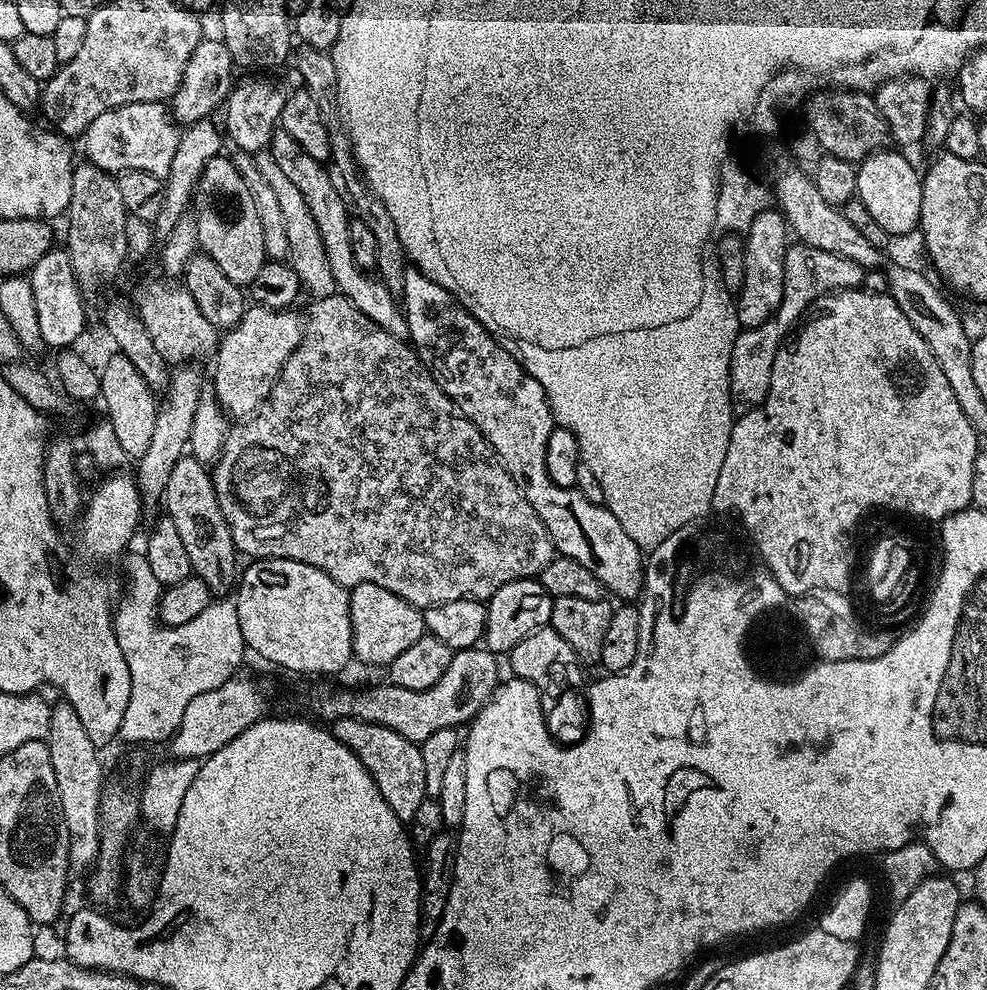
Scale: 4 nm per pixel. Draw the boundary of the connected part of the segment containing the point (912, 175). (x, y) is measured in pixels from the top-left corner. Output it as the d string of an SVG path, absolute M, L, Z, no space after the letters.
M881 150L870 154L865 160L860 161L856 169L856 195L855 199L862 202L886 230L889 237L904 236L907 232L915 233L920 223L920 211L922 210L922 186L924 181L921 173L916 173L916 168L900 152L893 150Z

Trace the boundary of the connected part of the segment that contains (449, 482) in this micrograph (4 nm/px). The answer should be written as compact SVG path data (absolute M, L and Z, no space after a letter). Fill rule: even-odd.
M342 295L321 296L313 299L311 302L313 304L308 308L308 317L305 315L302 320L302 331L298 346L294 350L294 354L290 354L286 366L282 366L280 376L274 382L270 394L253 415L247 417L243 422L237 423L240 424L237 428L236 425L229 427L224 438L224 445L220 451L220 456L210 468L214 490L218 498L218 506L222 506L222 514L230 526L230 534L232 535L232 541L237 553L244 555L245 552L248 558L279 558L281 560L306 562L310 566L314 566L318 570L330 574L330 578L334 578L334 582L338 582L343 588L349 590L360 583L377 584L390 594L394 594L401 602L410 604L417 610L423 610L435 604L454 602L455 600L483 600L486 602L495 592L502 590L502 586L506 586L506 582L539 577L540 571L552 561L553 556L557 555L556 547L552 545L552 539L542 522L542 518L538 518L534 506L530 506L530 502L526 502L526 494L520 489L518 482L514 482L514 478L510 478L506 466L500 461L498 454L490 446L488 439L478 430L478 426L474 426L474 422L470 422L470 418L462 415L456 403L440 389L438 382L432 377L431 370L421 362L420 355L418 355L416 349L412 347L408 340L400 340L394 334L382 330L382 326L370 322L370 318L366 318L366 314L362 314L362 310L358 310L358 306L354 306L354 302L350 302Z

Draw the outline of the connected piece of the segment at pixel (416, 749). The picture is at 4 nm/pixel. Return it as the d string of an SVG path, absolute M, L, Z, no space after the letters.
M353 716L331 721L330 731L334 738L338 738L338 742L345 744L360 759L362 766L366 766L382 798L386 798L386 806L394 810L396 817L405 822L412 821L418 806L422 806L422 802L429 799L420 745L402 738L402 734L398 734L398 730L390 730L390 726L366 722Z

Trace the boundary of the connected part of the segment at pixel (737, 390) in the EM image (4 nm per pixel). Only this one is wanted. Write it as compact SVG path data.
M799 242L789 243L784 255L784 289L778 310L774 310L774 314L766 318L762 326L746 328L738 333L730 350L730 394L737 409L747 410L764 403L770 390L774 358L784 341L791 337L809 309L824 297L841 290L859 289L863 285L865 271L865 268L858 266L858 262L850 262L850 258L830 254L826 250L814 250L814 246Z

